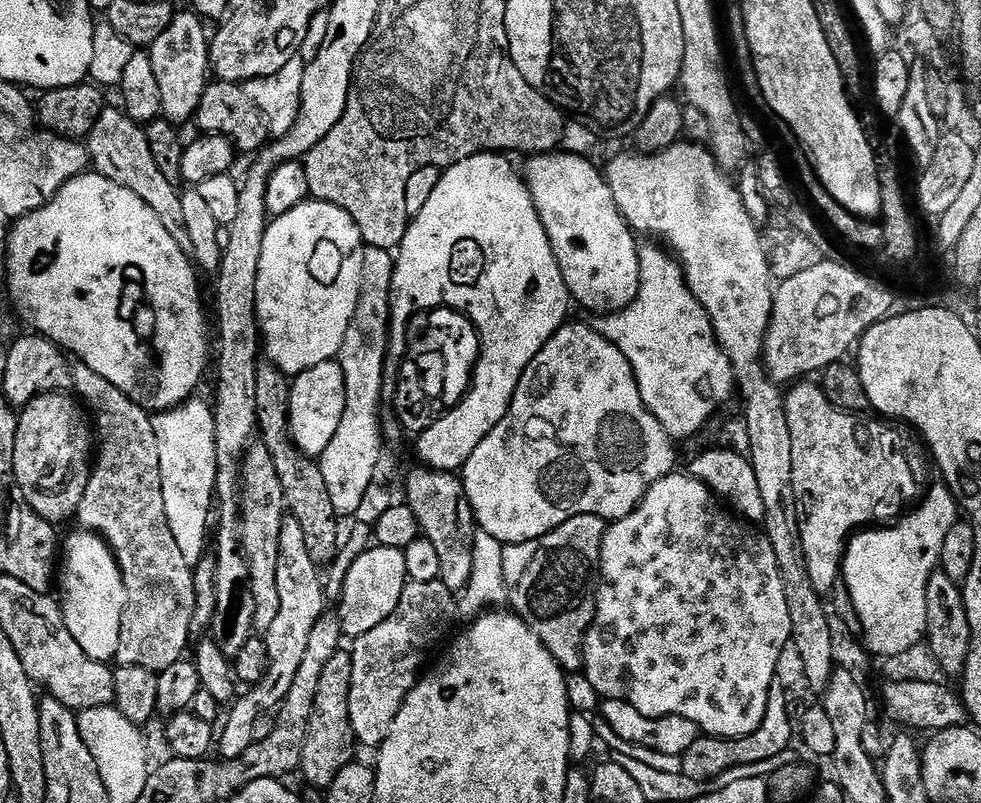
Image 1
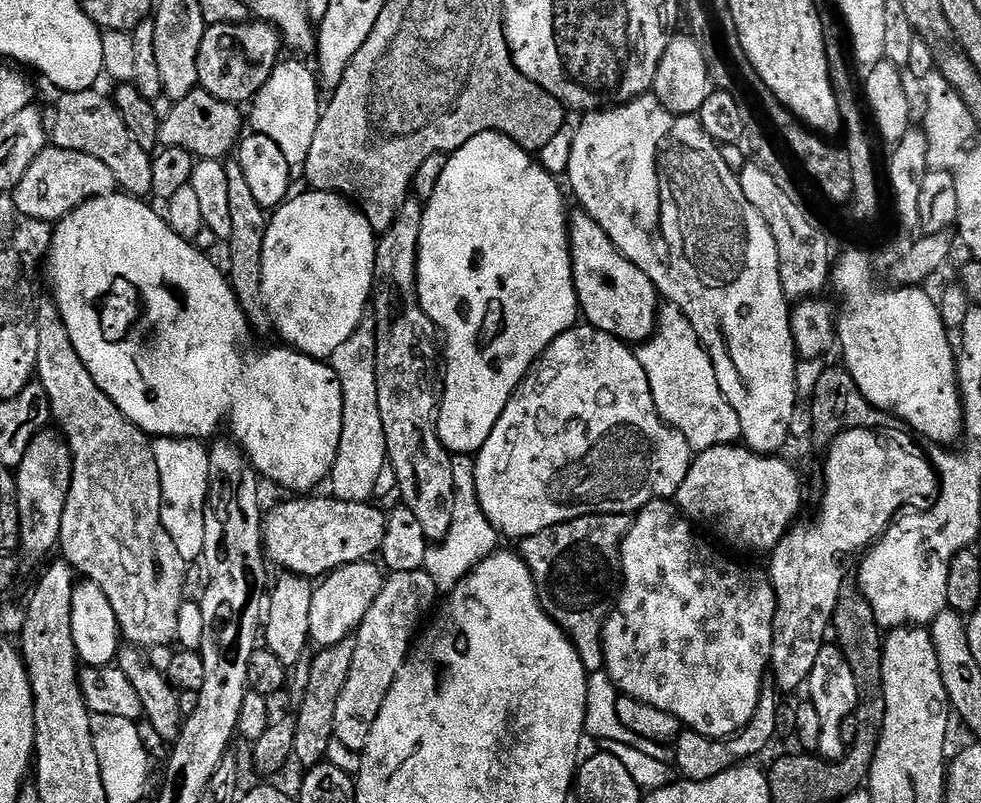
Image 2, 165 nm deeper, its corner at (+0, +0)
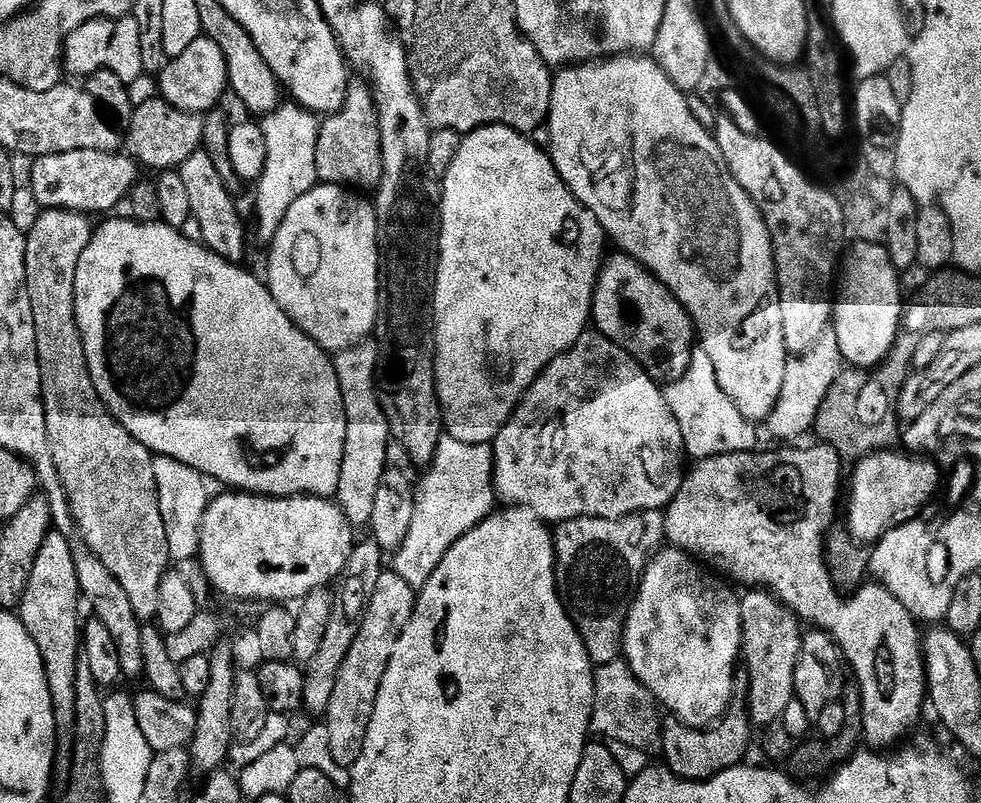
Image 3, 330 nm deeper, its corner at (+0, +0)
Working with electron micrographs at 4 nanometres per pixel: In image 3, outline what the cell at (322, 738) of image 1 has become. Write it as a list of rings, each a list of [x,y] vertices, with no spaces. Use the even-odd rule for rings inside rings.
[[[371,538],[361,539],[350,554],[350,562],[342,570],[340,579],[332,592],[332,609],[326,622],[326,635],[322,637],[314,658],[306,662],[304,673],[304,707],[305,713],[320,718],[327,713],[330,697],[334,695],[336,683],[342,670],[342,662],[346,662],[346,654],[350,654],[350,646],[354,646],[354,638],[358,638],[358,630],[362,626],[364,616],[368,612],[368,603],[372,601],[372,592],[378,586],[378,578],[386,570],[384,549],[379,548]]]

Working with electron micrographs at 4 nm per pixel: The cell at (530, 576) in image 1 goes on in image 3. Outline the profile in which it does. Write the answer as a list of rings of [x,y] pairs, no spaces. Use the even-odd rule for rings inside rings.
[[[653,510],[635,512],[618,518],[583,516],[573,520],[564,520],[555,525],[554,539],[556,542],[556,589],[569,618],[574,622],[580,637],[584,639],[586,654],[596,666],[621,659],[624,647],[624,627],[632,609],[634,586],[639,585],[643,580],[648,563],[660,551],[666,540],[664,512]]]

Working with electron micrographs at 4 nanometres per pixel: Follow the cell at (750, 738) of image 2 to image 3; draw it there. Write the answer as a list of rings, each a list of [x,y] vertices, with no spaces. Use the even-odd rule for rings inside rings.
[[[737,671],[732,683],[732,701],[715,724],[707,728],[691,728],[681,720],[668,718],[663,721],[661,746],[663,763],[675,776],[683,780],[709,780],[720,772],[745,763],[744,755],[754,744],[754,725],[748,713],[748,674]]]

